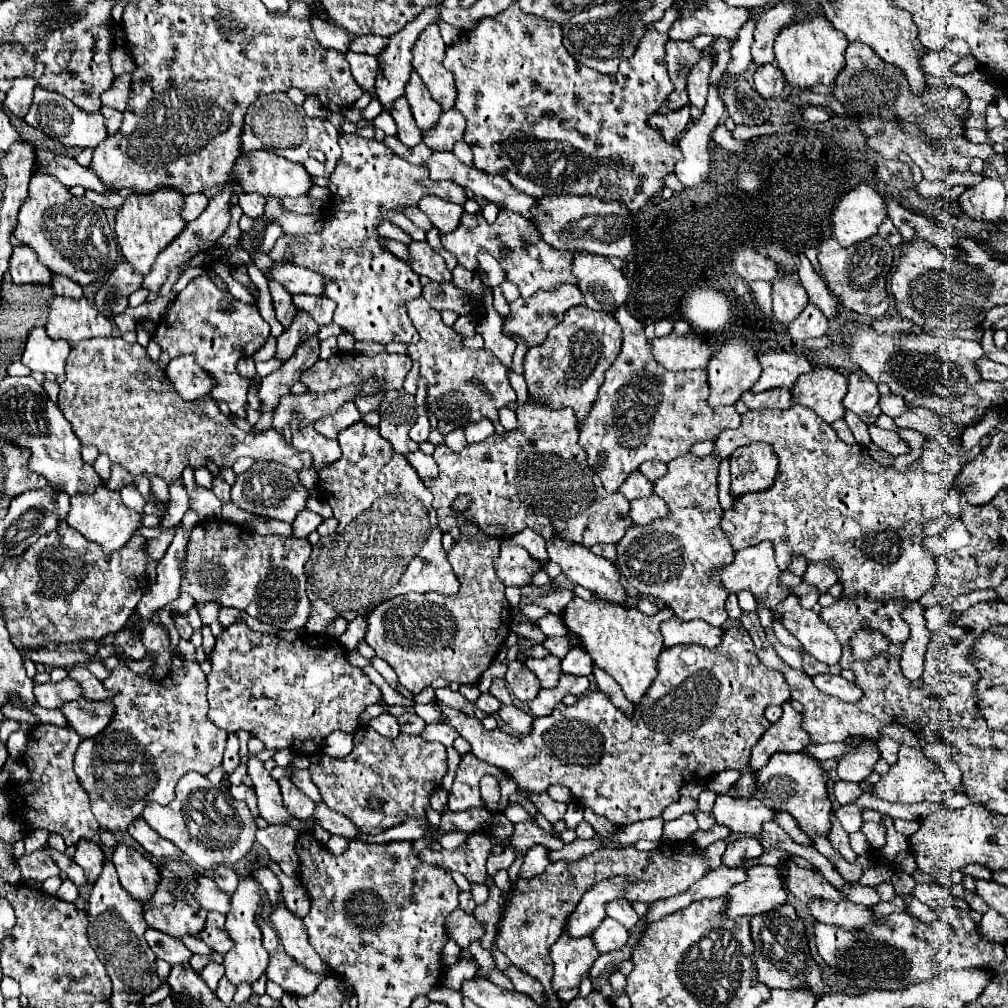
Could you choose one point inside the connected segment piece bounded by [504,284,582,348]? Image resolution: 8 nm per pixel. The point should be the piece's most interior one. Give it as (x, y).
(530, 319)

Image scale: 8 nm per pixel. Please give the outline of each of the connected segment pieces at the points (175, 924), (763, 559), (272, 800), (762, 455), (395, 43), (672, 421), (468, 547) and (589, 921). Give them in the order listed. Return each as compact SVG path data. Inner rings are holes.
M182 860L160 864L160 882L156 886L156 894L152 896L152 902L144 904L144 920L146 920L148 928L160 930L176 940L182 940L186 934L198 936L200 930L204 930L204 922L206 922L208 912L194 898L196 878L198 878L198 872L192 870Z
M764 540L764 542L756 544L756 546L750 546L750 548L744 548L744 550L736 552L734 562L720 572L720 578L722 578L722 586L724 586L728 592L750 590L750 592L754 592L756 600L760 600L766 608L772 608L772 606L780 604L784 598L790 596L788 586L784 586L784 584L780 582L780 574L782 574L782 572L780 572L778 566L776 566L772 542Z
M254 754L248 756L248 776L254 782L256 796L258 796L258 808L262 818L266 818L270 824L286 824L292 816L284 810L282 798L280 798L280 786L270 776L270 772L264 768L264 762L258 760Z
M748 444L734 450L730 456L730 496L768 490L778 474L778 458L772 446Z
M438 8L424 10L414 22L408 22L400 34L390 38L388 48L378 56L380 60L380 76L376 80L376 96L386 112L392 112L394 100L404 96L404 86L408 84L412 72L412 46L418 34L424 30L428 22L434 22L438 16Z
M624 306L616 310L614 318L622 326L622 348L616 362L612 362L612 366L606 370L606 380L604 386L600 388L598 400L592 404L592 410L588 418L584 418L584 426L580 430L580 444L588 454L588 464L602 478L606 492L616 492L618 486L628 478L628 474L638 470L640 464L646 460L658 458L662 462L670 462L686 454L692 444L716 440L724 428L740 426L740 414L736 412L734 406L720 408L708 406L706 370L668 372L652 358L650 344L644 336L644 326Z
M462 522L460 524L462 538L454 542L448 550L448 562L456 570L460 590L452 596L424 592L424 594L408 594L396 596L392 600L382 602L368 614L368 632L366 644L374 648L376 656L386 660L398 674L400 684L414 694L420 694L426 686L430 686L436 678L446 678L448 682L456 684L478 684L482 672L492 664L496 652L506 642L512 626L510 604L504 596L504 584L494 572L494 560L500 552L500 540L484 534L476 522Z
M612 878L612 880L604 880L594 884L578 902L576 910L572 912L572 916L568 918L566 924L566 932L570 938L582 938L588 936L596 930L596 926L600 926L600 922L606 918L606 902L610 900L618 900L624 894L624 888L628 886L628 878Z

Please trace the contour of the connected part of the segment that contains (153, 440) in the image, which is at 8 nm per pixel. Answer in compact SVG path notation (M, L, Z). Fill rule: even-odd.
M92 338L78 342L66 366L66 382L60 388L58 406L66 420L72 424L74 434L80 438L82 444L94 444L100 452L110 456L110 462L122 464L134 476L146 472L152 476L162 476L166 482L180 478L186 466L200 468L210 458L218 468L232 466L238 458L250 456L254 460L272 460L284 466L292 466L294 470L314 468L312 454L298 452L286 438L276 430L266 430L260 434L246 434L238 430L216 406L212 398L204 402L184 402L172 384L168 382L164 370L152 362L146 354L146 348L140 344L128 344L122 338Z

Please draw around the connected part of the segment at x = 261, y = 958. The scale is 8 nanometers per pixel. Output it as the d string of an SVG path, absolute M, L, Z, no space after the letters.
M252 876L242 878L236 892L232 894L232 908L226 914L226 932L236 942L236 946L228 954L224 954L224 968L226 968L226 978L234 986L238 986L240 982L254 984L256 980L260 980L260 976L266 972L268 966L268 952L262 946L262 934L254 922L254 916L258 912L258 902L260 902L258 880L254 880Z

